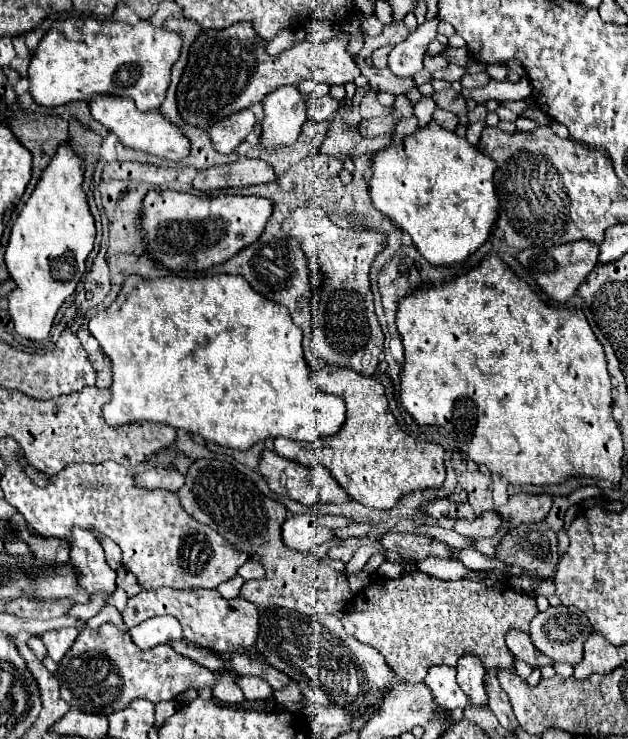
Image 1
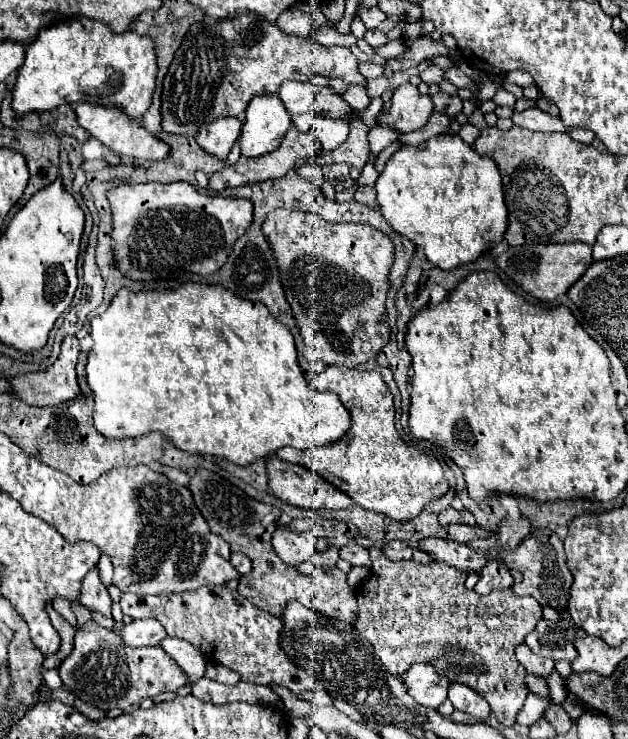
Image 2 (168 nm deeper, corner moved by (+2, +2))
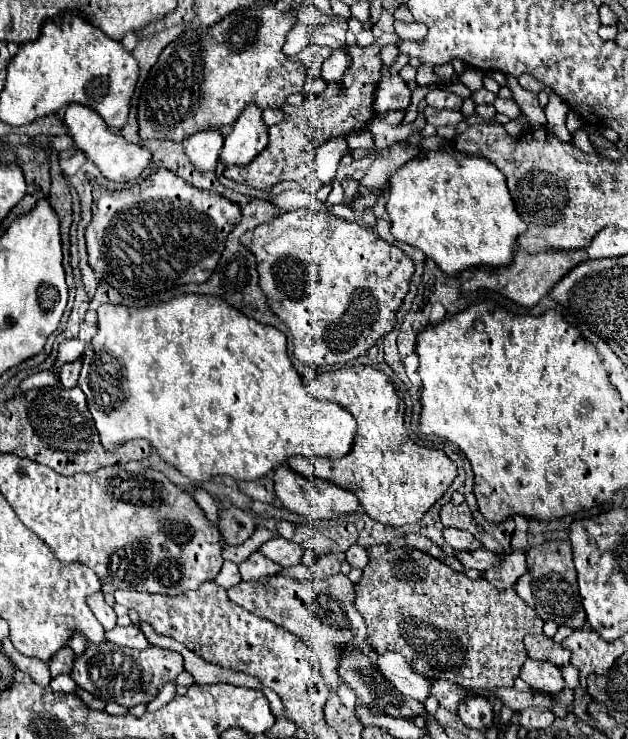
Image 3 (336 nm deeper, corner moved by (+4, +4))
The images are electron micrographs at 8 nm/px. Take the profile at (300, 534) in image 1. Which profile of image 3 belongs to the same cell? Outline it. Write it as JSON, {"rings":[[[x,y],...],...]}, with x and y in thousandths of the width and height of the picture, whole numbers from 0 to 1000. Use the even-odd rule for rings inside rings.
{"rings":[[[441,725],[428,733],[422,733],[416,742],[412,742],[425,755],[432,755],[435,760],[447,763],[447,766],[470,766],[479,760],[482,750],[486,750],[486,742],[479,736],[470,736],[463,731],[454,731],[451,725]]]}

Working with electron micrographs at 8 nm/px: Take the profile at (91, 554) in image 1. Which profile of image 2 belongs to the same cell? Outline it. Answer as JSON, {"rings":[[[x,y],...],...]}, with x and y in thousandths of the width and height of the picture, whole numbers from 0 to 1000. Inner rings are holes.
{"rings":[[[148,769],[135,785],[132,785],[132,793],[129,793],[129,806],[126,806],[126,815],[142,825],[142,828],[158,828],[170,836],[177,836],[177,806],[170,801],[170,796],[161,790],[158,785],[158,777],[154,771]]]}

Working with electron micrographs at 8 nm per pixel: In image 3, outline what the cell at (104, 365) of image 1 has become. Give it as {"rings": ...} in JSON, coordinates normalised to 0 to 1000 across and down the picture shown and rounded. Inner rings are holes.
{"rings":[[[129,487],[113,490],[104,501],[97,501],[97,509],[94,509],[97,522],[100,522],[100,525],[119,525],[119,522],[123,522],[126,503],[129,503]]]}

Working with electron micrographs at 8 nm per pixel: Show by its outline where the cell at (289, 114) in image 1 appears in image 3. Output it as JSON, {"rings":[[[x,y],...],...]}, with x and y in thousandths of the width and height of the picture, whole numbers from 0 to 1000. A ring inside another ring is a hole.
{"rings":[[[406,141],[393,143],[371,168],[371,176],[358,184],[352,219],[361,225],[396,222],[428,195],[425,173],[428,171],[419,165],[419,149]]]}

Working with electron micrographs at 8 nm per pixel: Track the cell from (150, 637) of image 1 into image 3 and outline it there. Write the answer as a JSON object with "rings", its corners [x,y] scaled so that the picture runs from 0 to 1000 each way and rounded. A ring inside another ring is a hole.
{"rings":[[[183,847],[180,853],[167,855],[167,863],[186,874],[202,874],[202,877],[218,877],[228,880],[237,874],[237,866],[218,847]]]}

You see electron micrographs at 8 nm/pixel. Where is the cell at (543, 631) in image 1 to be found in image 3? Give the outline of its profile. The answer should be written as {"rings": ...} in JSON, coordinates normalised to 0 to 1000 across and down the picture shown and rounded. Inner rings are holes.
{"rings":[[[868,858],[836,861],[833,871],[836,871],[836,880],[839,880],[842,890],[868,893],[868,896],[877,896],[884,901],[903,899],[906,888],[909,888],[909,880],[900,880],[893,871],[887,871],[881,863],[871,863]]]}

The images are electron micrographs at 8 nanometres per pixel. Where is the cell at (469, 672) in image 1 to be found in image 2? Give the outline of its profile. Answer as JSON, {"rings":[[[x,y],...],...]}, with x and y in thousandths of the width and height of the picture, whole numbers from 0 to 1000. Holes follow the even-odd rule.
{"rings":[[[718,926],[712,945],[725,955],[725,961],[740,963],[740,966],[747,966],[750,972],[756,972],[763,977],[769,977],[782,966],[779,953],[756,934],[750,934],[740,926]]]}

